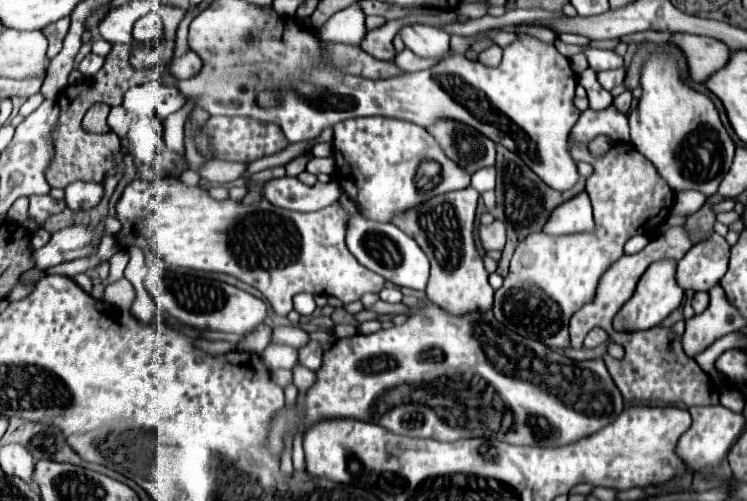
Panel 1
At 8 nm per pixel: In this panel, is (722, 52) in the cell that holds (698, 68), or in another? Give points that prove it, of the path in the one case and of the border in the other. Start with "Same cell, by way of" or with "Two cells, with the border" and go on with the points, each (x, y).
Same cell, by way of (710, 62)

